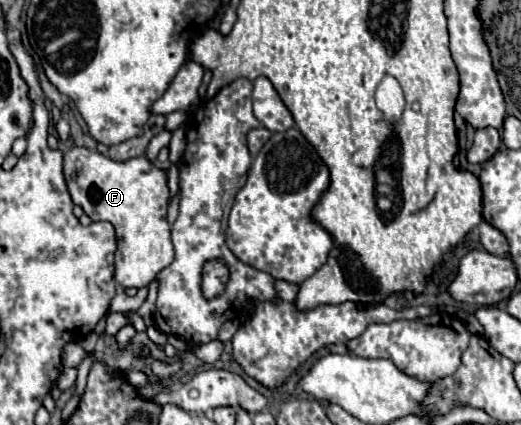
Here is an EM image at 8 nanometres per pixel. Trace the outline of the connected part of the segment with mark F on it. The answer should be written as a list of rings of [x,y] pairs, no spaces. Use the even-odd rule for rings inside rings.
[[[73,147],[65,153],[65,181],[69,195],[75,205],[83,207],[83,211],[93,221],[109,221],[117,231],[117,253],[115,253],[115,281],[123,287],[147,287],[161,269],[165,269],[173,261],[173,245],[169,237],[167,223],[167,205],[169,205],[169,187],[167,187],[167,171],[159,169],[145,155],[129,159],[129,161],[113,161],[107,155],[97,151],[89,151],[85,147]],[[75,163],[83,163],[81,175],[75,175]]]

